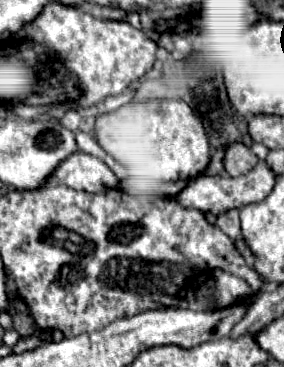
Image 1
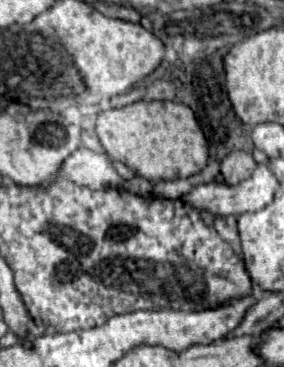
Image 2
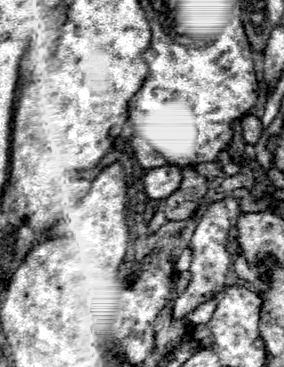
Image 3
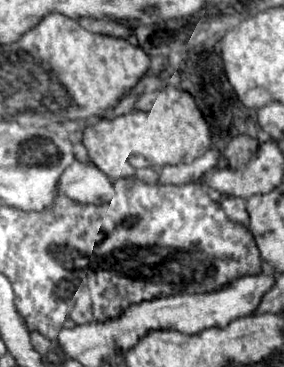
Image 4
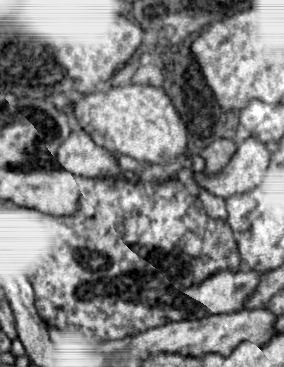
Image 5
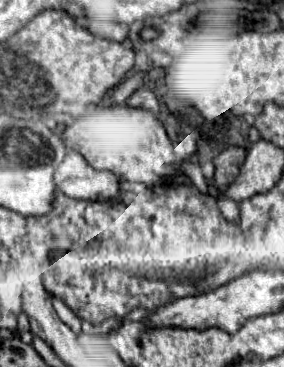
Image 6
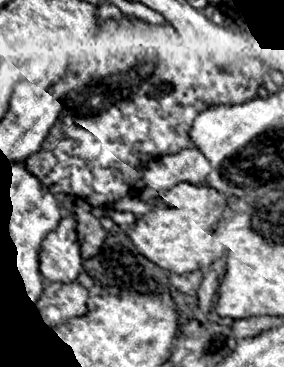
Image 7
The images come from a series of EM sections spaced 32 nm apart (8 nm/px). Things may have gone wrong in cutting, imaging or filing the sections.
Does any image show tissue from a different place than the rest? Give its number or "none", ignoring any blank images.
3

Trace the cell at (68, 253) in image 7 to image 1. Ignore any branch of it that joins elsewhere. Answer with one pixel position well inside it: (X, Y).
(219, 194)

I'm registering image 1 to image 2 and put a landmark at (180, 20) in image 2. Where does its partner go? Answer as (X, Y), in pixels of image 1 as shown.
(170, 18)

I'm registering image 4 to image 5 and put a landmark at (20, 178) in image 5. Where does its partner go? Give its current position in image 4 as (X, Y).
(1, 178)

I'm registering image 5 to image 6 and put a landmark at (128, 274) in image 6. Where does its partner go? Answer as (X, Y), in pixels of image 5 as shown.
(121, 300)

